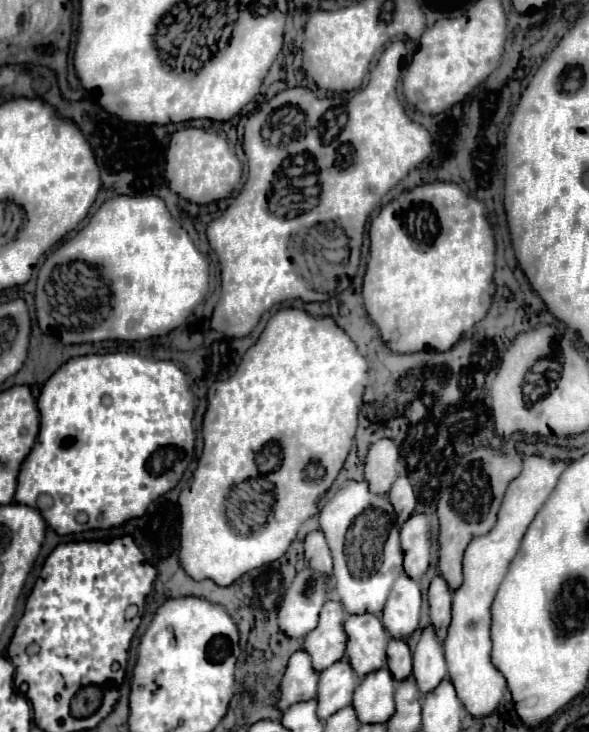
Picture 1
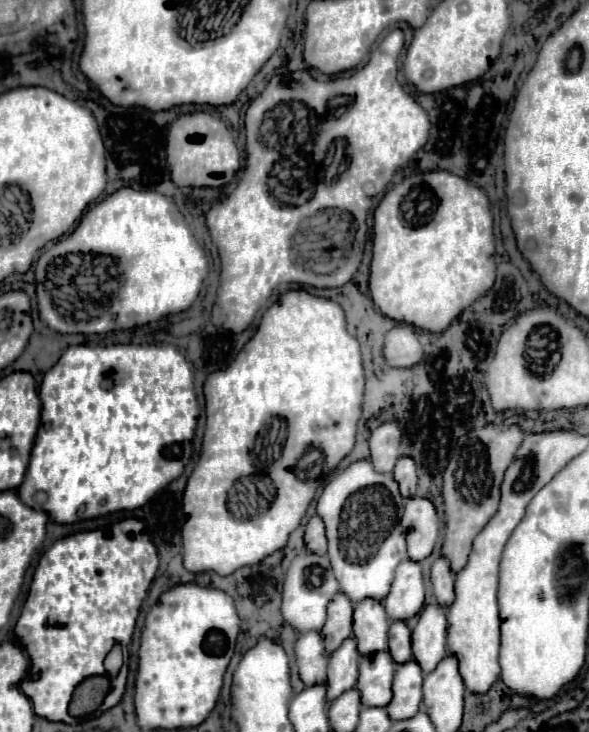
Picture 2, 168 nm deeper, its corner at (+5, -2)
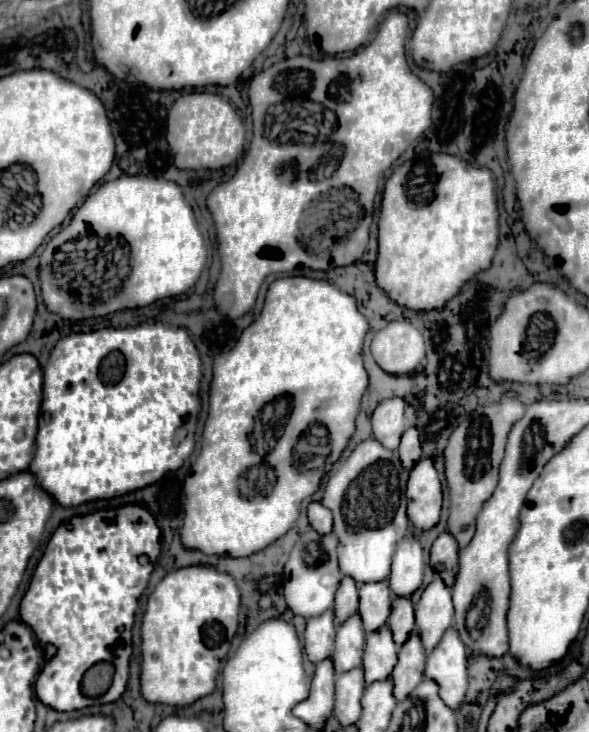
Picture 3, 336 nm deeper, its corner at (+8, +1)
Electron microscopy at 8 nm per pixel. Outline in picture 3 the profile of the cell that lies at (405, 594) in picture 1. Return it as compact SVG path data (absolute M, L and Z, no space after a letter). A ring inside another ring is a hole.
M408 532L404 540L400 540L394 560L392 560L392 574L390 584L396 596L412 596L422 584L424 576L424 554L418 536Z

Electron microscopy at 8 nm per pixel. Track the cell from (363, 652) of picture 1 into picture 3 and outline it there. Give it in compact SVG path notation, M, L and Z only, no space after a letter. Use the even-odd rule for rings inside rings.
M370 582L360 586L360 616L364 620L366 632L374 632L376 628L384 626L390 616L392 604L392 590L388 582Z

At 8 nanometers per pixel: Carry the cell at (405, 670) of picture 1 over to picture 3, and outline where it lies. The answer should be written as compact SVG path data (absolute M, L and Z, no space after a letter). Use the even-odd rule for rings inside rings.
M396 596L392 600L392 614L388 618L388 626L392 628L396 644L404 644L408 640L408 632L414 630L414 606L410 598Z

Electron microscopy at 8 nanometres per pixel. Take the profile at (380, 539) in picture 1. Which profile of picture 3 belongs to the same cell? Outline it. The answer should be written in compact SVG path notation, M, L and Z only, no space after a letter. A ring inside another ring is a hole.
M368 438L360 442L350 458L342 464L334 476L330 476L326 484L326 492L322 504L332 510L334 514L334 532L340 536L340 570L344 576L352 576L356 584L366 584L372 580L388 580L392 556L396 552L396 544L402 540L404 532L408 530L408 514L406 514L406 482L408 482L408 468L402 466L398 450L384 448L376 438Z

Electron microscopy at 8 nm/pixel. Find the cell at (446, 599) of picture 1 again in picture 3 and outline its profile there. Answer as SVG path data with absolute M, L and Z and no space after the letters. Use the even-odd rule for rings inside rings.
M442 532L430 550L430 566L442 576L442 580L452 586L458 570L458 542L450 532Z

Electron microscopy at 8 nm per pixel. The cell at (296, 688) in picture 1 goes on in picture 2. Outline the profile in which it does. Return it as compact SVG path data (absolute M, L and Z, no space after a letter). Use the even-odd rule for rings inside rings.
M319 631L299 635L295 643L295 659L299 667L299 677L305 687L325 681L325 667L329 657L323 649L323 639Z

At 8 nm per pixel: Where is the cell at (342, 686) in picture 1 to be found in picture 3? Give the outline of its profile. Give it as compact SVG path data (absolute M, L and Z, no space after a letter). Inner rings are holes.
M352 614L346 618L336 632L336 646L332 652L332 660L336 664L336 672L346 672L348 668L356 668L356 664L362 664L364 654L364 642L366 632L360 620L360 614Z

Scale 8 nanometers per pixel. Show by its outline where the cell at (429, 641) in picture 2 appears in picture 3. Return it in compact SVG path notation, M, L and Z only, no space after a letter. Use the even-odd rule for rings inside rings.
M436 576L422 592L422 598L416 604L416 630L420 632L422 644L426 652L440 642L440 636L446 628L452 626L454 606L452 606L452 590L444 584L440 576Z

